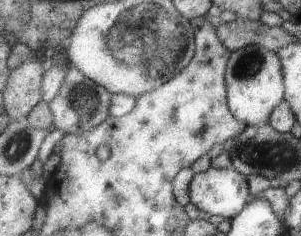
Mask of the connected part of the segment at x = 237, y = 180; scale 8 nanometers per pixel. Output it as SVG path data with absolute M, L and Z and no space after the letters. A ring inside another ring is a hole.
M233 167L195 174L190 195L198 210L227 220L234 219L252 200L249 178Z

